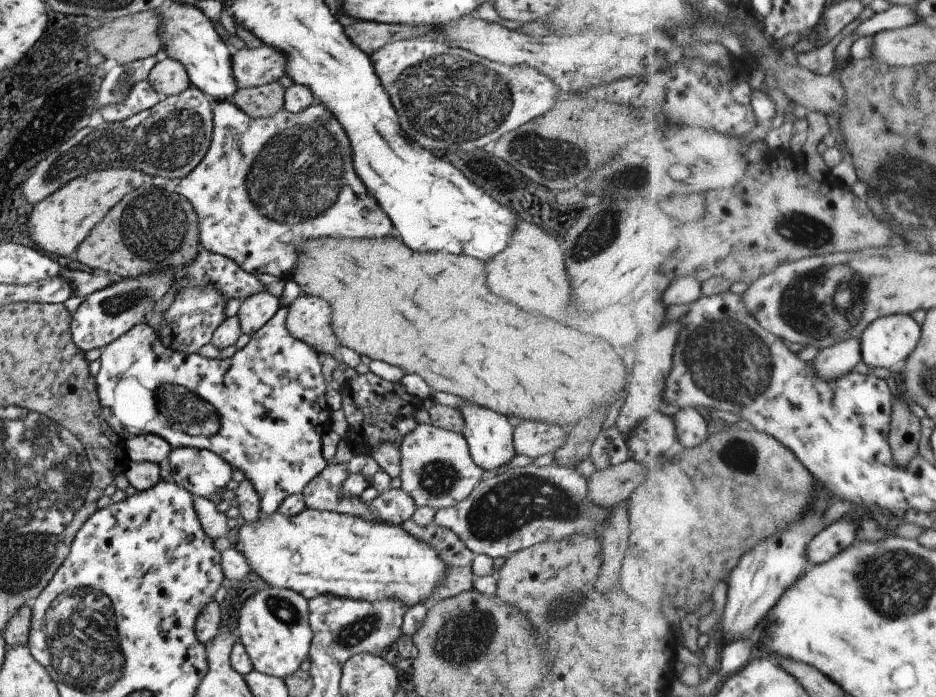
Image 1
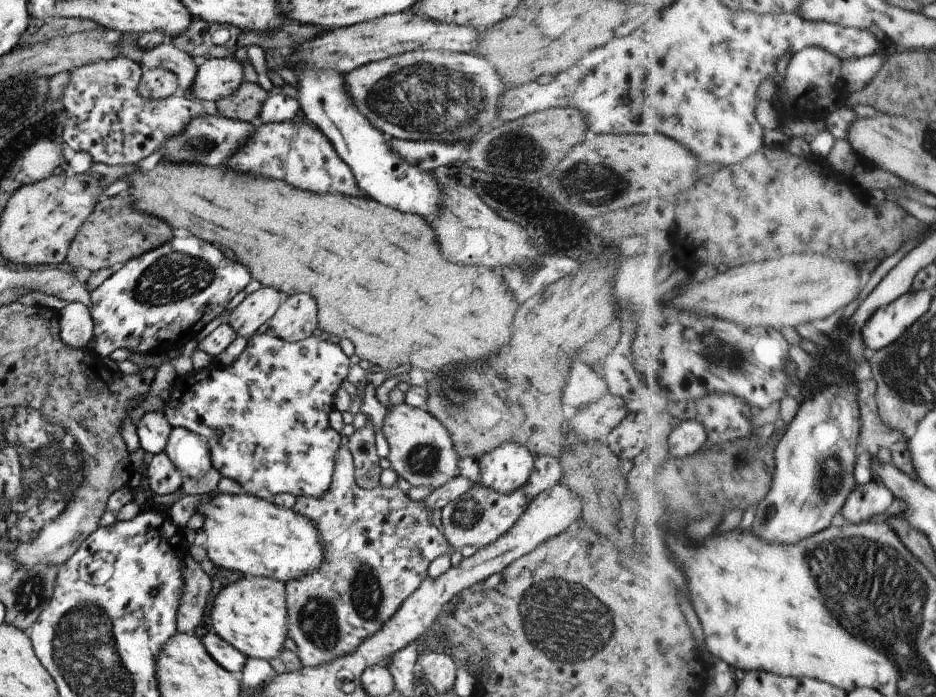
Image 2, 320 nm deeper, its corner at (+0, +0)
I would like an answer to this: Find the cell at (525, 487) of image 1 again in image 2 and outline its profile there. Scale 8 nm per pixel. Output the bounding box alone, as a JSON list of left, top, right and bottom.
[441,483,529,550]

